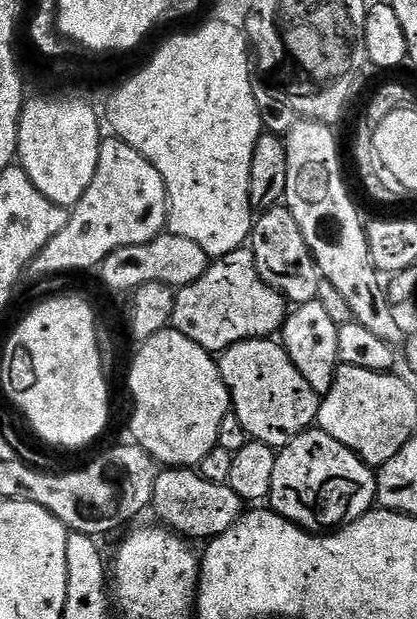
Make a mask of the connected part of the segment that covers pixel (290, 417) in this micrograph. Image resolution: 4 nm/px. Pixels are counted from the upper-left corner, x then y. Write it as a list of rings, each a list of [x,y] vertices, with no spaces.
[[[250,338],[222,351],[218,359],[223,383],[231,394],[231,410],[248,439],[278,448],[288,438],[312,429],[319,417],[320,395],[297,372],[287,350],[271,338]]]

